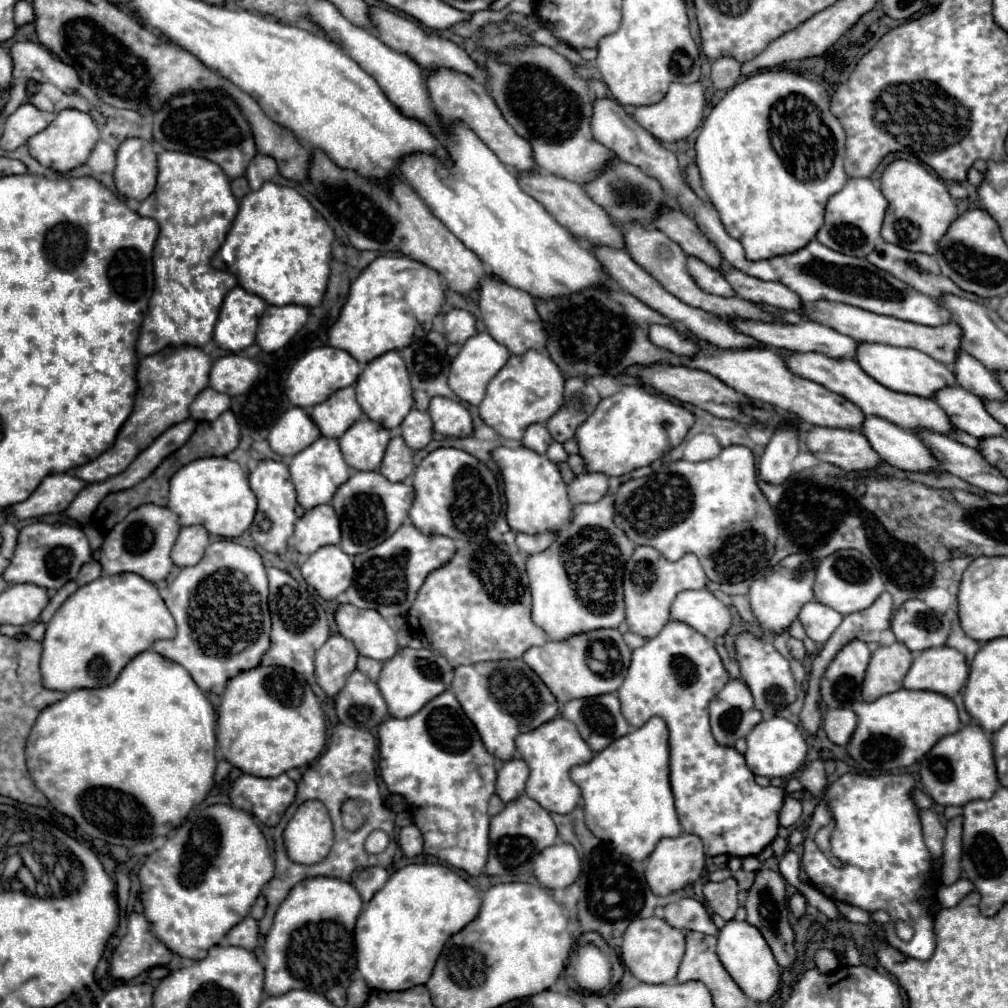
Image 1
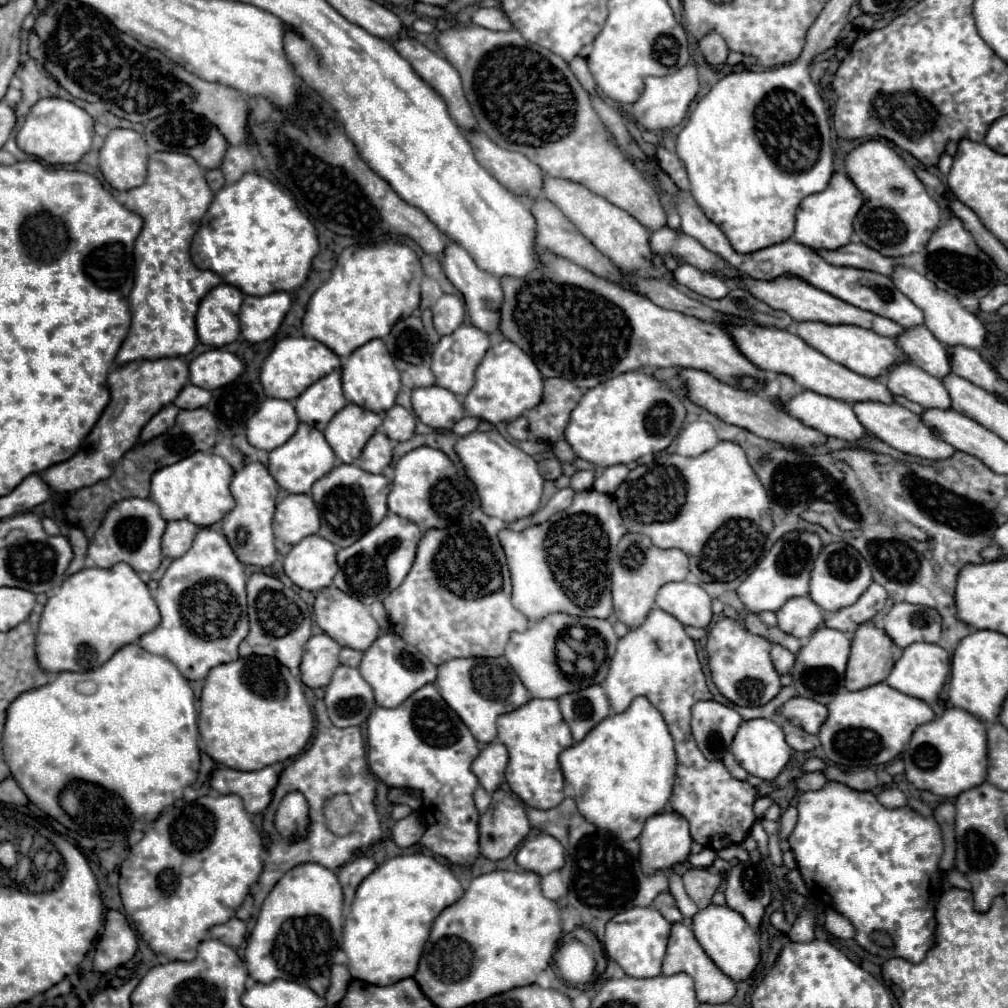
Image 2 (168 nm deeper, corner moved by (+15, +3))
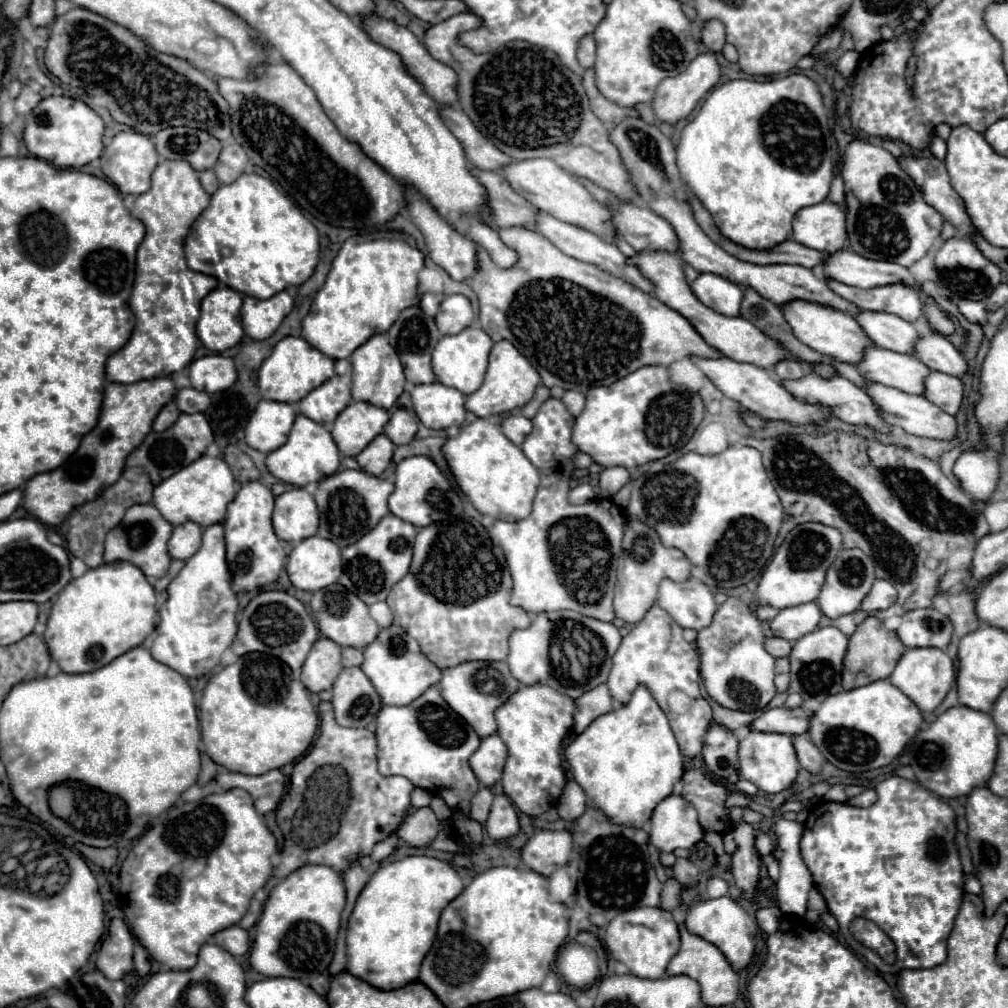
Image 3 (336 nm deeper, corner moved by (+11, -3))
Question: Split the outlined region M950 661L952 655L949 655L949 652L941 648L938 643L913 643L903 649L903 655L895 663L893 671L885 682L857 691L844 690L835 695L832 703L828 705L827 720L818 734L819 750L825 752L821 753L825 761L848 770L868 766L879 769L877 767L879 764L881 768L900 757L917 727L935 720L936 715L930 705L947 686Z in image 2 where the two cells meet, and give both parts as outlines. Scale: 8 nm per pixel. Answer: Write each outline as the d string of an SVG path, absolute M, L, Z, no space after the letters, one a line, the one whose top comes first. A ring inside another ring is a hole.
M913 643L903 649L903 655L895 663L895 667L885 679L885 683L899 692L924 700L931 705L938 698L942 689L947 686L950 661L952 661L952 655L949 655L949 652L941 648L938 643Z
M881 682L857 691L841 691L828 705L829 715L821 726L819 750L827 763L840 768L880 768L900 757L917 727L935 720L935 712L928 702L913 698Z

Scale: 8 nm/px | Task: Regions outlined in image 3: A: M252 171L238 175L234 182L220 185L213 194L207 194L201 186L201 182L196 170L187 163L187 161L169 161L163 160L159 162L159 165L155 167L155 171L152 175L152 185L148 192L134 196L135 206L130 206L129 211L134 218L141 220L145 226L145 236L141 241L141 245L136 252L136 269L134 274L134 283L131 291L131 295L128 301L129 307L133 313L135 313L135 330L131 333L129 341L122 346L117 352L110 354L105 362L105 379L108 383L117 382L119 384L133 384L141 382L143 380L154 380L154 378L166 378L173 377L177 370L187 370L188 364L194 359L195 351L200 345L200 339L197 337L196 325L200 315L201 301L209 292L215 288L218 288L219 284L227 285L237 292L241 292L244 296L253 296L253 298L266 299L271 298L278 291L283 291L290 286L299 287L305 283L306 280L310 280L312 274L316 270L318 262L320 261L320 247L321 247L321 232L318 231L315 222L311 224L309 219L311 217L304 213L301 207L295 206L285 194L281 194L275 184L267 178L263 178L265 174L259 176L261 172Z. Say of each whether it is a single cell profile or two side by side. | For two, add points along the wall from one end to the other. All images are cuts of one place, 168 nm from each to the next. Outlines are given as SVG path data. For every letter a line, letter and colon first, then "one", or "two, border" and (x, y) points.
A: two, border (210, 195), (208, 203), (184, 237), (183, 253), (191, 269), (212, 275), (219, 283)

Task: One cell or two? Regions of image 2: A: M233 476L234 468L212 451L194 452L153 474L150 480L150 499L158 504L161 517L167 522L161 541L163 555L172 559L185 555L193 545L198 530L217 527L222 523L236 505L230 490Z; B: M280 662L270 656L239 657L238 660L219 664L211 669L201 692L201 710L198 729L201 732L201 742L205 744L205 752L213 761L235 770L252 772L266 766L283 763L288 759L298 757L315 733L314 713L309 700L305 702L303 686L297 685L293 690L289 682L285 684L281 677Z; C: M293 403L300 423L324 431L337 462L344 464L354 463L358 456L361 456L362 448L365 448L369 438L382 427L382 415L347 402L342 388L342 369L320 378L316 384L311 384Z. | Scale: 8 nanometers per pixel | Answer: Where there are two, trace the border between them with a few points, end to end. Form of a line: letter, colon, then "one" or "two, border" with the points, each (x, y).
A: two, border (167, 523), (176, 519), (188, 519), (200, 528)
B: one
C: two, border (347, 402), (328, 422), (324, 430)

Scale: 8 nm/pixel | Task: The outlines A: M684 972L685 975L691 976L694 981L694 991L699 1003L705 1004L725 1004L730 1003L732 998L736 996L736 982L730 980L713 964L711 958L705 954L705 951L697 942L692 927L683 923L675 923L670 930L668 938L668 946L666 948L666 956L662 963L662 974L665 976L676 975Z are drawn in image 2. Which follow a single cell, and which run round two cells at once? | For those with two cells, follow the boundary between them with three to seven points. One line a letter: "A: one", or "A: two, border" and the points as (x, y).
A: one

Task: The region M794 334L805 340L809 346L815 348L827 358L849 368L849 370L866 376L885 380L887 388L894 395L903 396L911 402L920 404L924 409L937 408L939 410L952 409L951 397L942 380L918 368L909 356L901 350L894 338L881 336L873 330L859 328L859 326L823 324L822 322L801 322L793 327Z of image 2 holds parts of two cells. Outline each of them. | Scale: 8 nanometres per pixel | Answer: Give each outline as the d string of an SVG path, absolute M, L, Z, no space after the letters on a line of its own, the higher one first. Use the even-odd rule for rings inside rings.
M801 322L794 325L793 331L809 346L825 354L827 358L866 378L885 380L893 367L900 362L910 361L909 356L901 350L896 339L881 336L873 330L866 330L859 326L832 326L822 322Z
M913 361L900 362L893 367L885 383L892 394L903 396L924 409L952 409L951 397L942 380L918 368Z

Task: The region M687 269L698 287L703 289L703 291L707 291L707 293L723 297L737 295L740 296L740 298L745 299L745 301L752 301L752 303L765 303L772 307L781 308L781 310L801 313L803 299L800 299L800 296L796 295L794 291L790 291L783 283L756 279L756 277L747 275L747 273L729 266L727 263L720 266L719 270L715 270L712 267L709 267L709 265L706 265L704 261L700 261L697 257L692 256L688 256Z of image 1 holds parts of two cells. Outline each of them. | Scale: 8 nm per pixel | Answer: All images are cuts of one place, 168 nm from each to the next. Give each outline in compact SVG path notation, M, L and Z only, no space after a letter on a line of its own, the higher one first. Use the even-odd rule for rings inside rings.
M688 256L687 269L694 282L703 291L723 297L736 295L728 280L720 274L719 270L709 267L697 257Z
M727 263L719 267L719 272L728 280L736 295L745 301L765 303L781 310L801 313L803 299L800 299L800 296L790 291L783 283L756 279Z

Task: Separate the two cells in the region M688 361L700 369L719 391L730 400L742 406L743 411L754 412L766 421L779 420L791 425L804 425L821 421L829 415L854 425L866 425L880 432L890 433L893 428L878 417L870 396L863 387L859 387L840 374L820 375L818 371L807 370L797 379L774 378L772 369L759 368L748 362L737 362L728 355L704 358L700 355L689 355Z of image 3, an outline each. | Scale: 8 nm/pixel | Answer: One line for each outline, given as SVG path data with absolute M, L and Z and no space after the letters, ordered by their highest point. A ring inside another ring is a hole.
M689 355L688 361L700 369L702 374L705 374L723 395L739 403L743 411L754 412L766 421L779 420L791 425L804 425L821 421L830 415L830 412L822 409L822 406L804 405L801 401L790 397L785 389L782 389L780 380L774 378L772 369L759 368L748 362L737 362L736 359L728 358L728 355L709 358Z
M807 370L807 373L801 378L782 379L780 383L782 389L785 389L786 393L790 397L794 397L796 401L801 401L804 405L822 406L822 409L828 410L830 415L834 415L848 424L866 425L884 433L890 433L893 430L891 426L886 425L885 421L878 417L878 412L864 388L853 384L848 378L843 378L839 373L826 376L820 375L818 371Z

